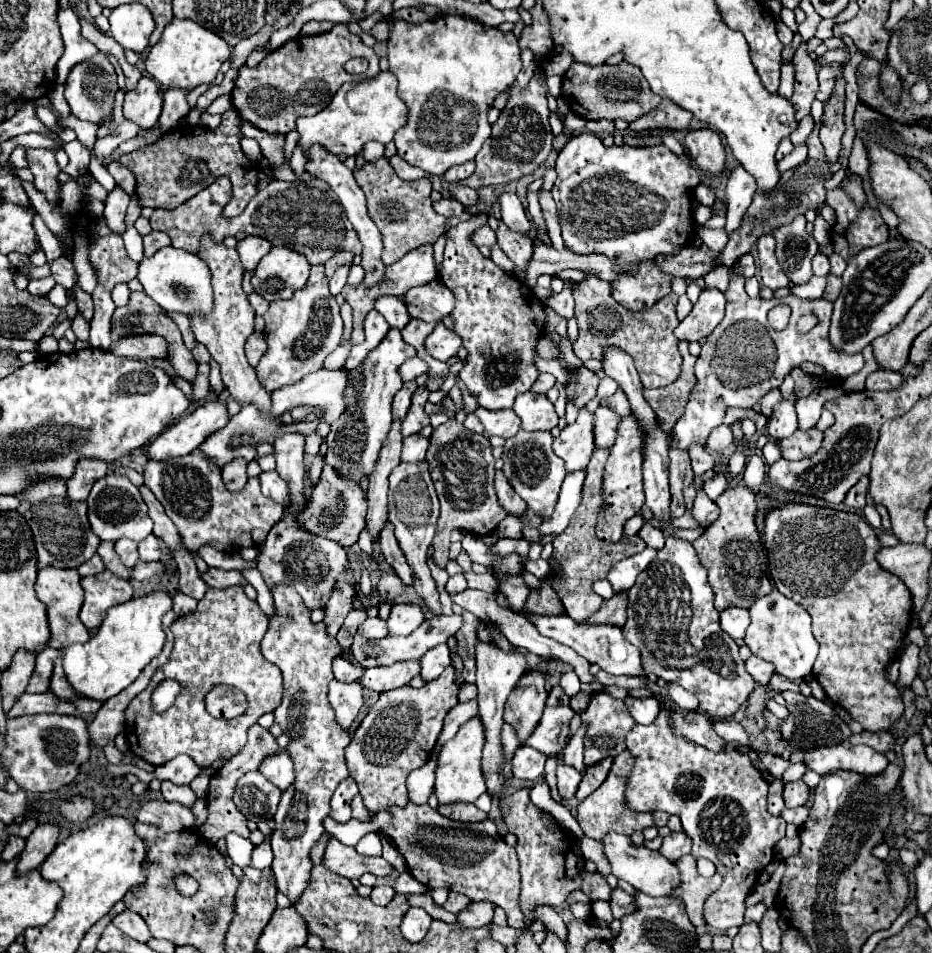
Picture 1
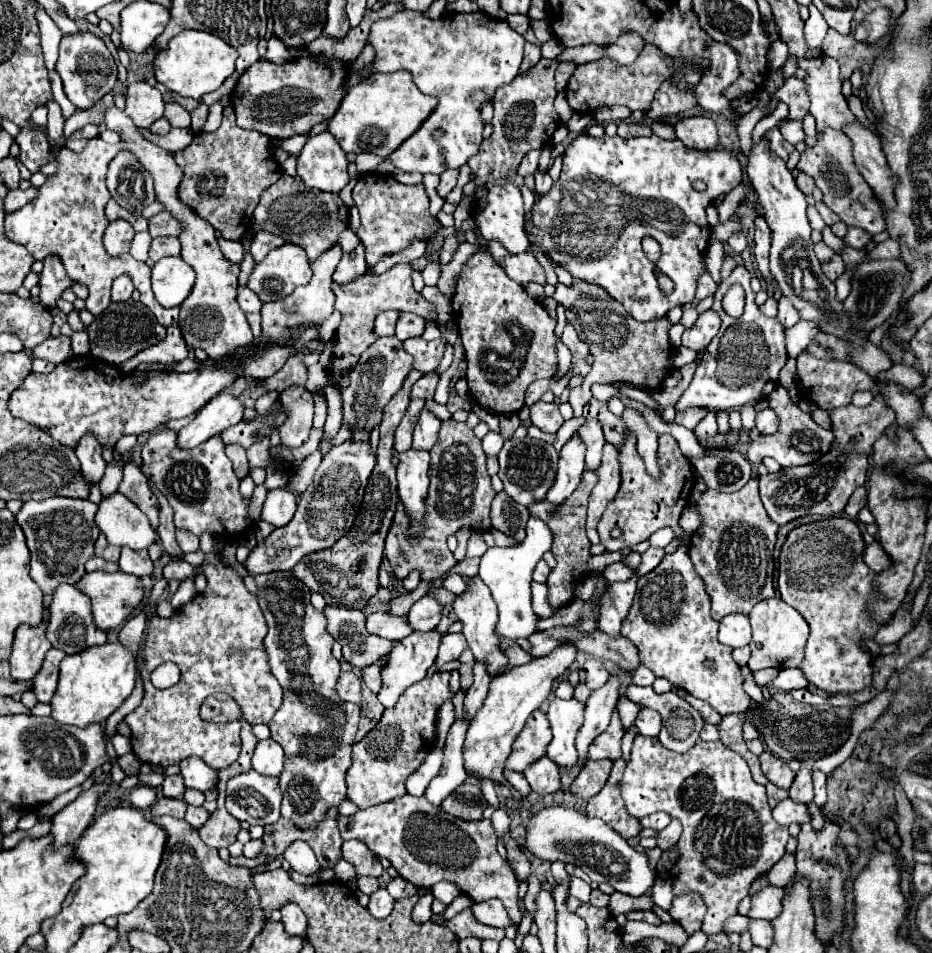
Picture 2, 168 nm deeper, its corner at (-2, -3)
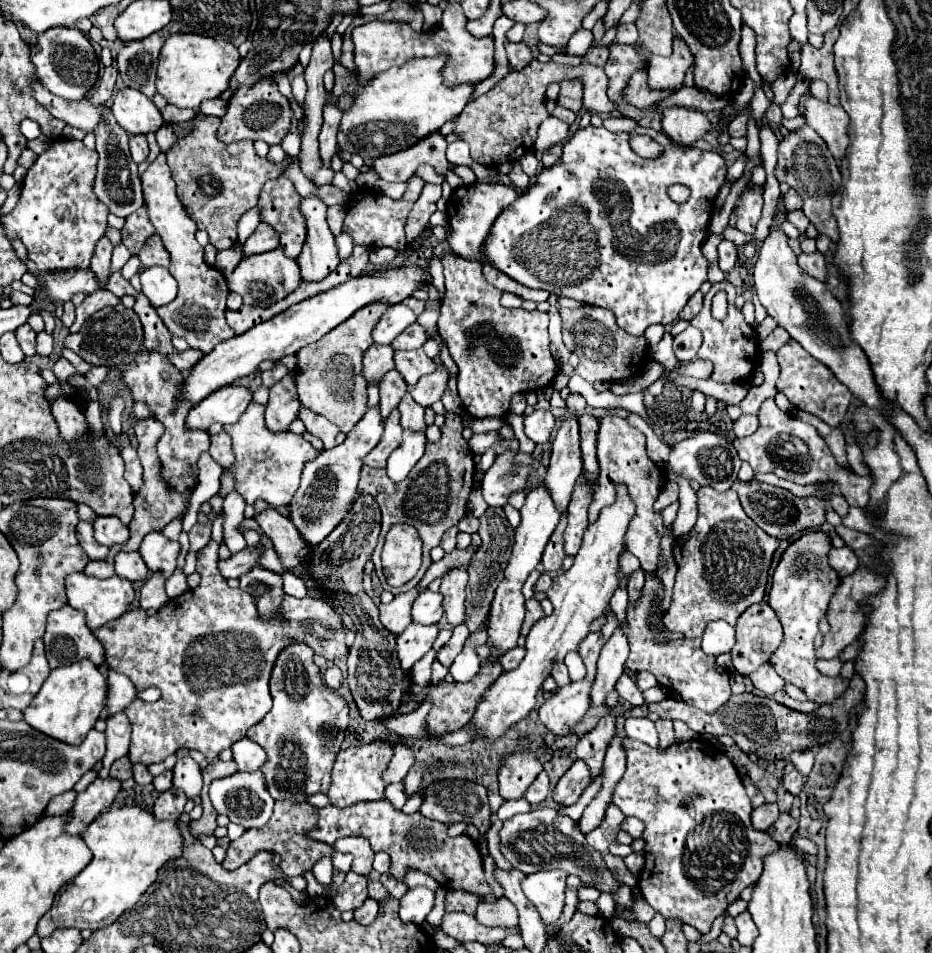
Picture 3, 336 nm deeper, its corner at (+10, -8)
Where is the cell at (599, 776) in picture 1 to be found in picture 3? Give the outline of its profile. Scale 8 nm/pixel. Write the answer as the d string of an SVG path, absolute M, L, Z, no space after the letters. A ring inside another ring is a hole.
M576 759L574 765L558 781L552 797L560 805L574 805L588 785L590 785L590 769L586 767L584 761Z

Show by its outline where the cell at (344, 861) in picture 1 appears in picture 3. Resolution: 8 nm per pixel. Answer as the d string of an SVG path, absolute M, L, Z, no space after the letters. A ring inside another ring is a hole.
M358 837L338 839L338 843L334 843L334 849L340 853L354 855L354 863L352 863L354 873L366 877L372 871L374 851L370 851L370 843L366 843L366 839L358 839Z

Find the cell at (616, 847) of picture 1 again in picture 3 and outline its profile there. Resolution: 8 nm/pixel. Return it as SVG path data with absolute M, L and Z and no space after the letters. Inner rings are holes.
M540 807L504 821L500 831L500 851L514 869L526 875L544 869L562 869L568 875L578 875L588 887L600 893L616 893L622 887L622 883L616 879L616 873L606 867L604 857L586 843L578 821L570 819L568 815L560 815L556 809Z

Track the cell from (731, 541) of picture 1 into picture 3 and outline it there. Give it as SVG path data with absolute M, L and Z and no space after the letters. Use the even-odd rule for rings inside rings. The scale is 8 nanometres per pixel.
M700 487L698 521L690 533L674 541L674 559L678 565L672 603L664 615L664 625L686 637L700 637L708 621L724 619L730 625L754 603L764 599L766 577L778 539L762 531L742 509L734 489L714 493L712 487Z

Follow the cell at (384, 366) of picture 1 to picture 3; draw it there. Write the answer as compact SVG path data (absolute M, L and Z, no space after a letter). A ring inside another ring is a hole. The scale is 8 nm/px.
M372 343L362 357L362 375L368 385L378 385L388 371L394 369L394 349L390 345Z

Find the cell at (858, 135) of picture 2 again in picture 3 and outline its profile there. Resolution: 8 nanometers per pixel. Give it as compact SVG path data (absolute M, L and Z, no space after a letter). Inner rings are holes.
M818 99L806 101L806 125L810 125L828 145L836 161L846 153L846 143L850 143L850 117L842 107L822 103Z

